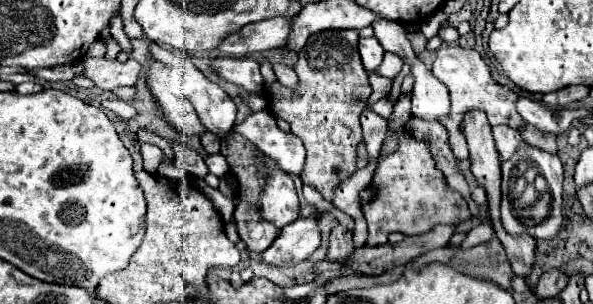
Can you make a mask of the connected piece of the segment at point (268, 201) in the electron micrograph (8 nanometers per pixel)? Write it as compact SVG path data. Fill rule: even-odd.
M265 155L265 161L273 165L273 173L269 173L269 181L265 181L263 195L259 197L257 207L265 221L281 229L299 217L299 199L289 173L285 173L277 165L277 161L267 155Z

